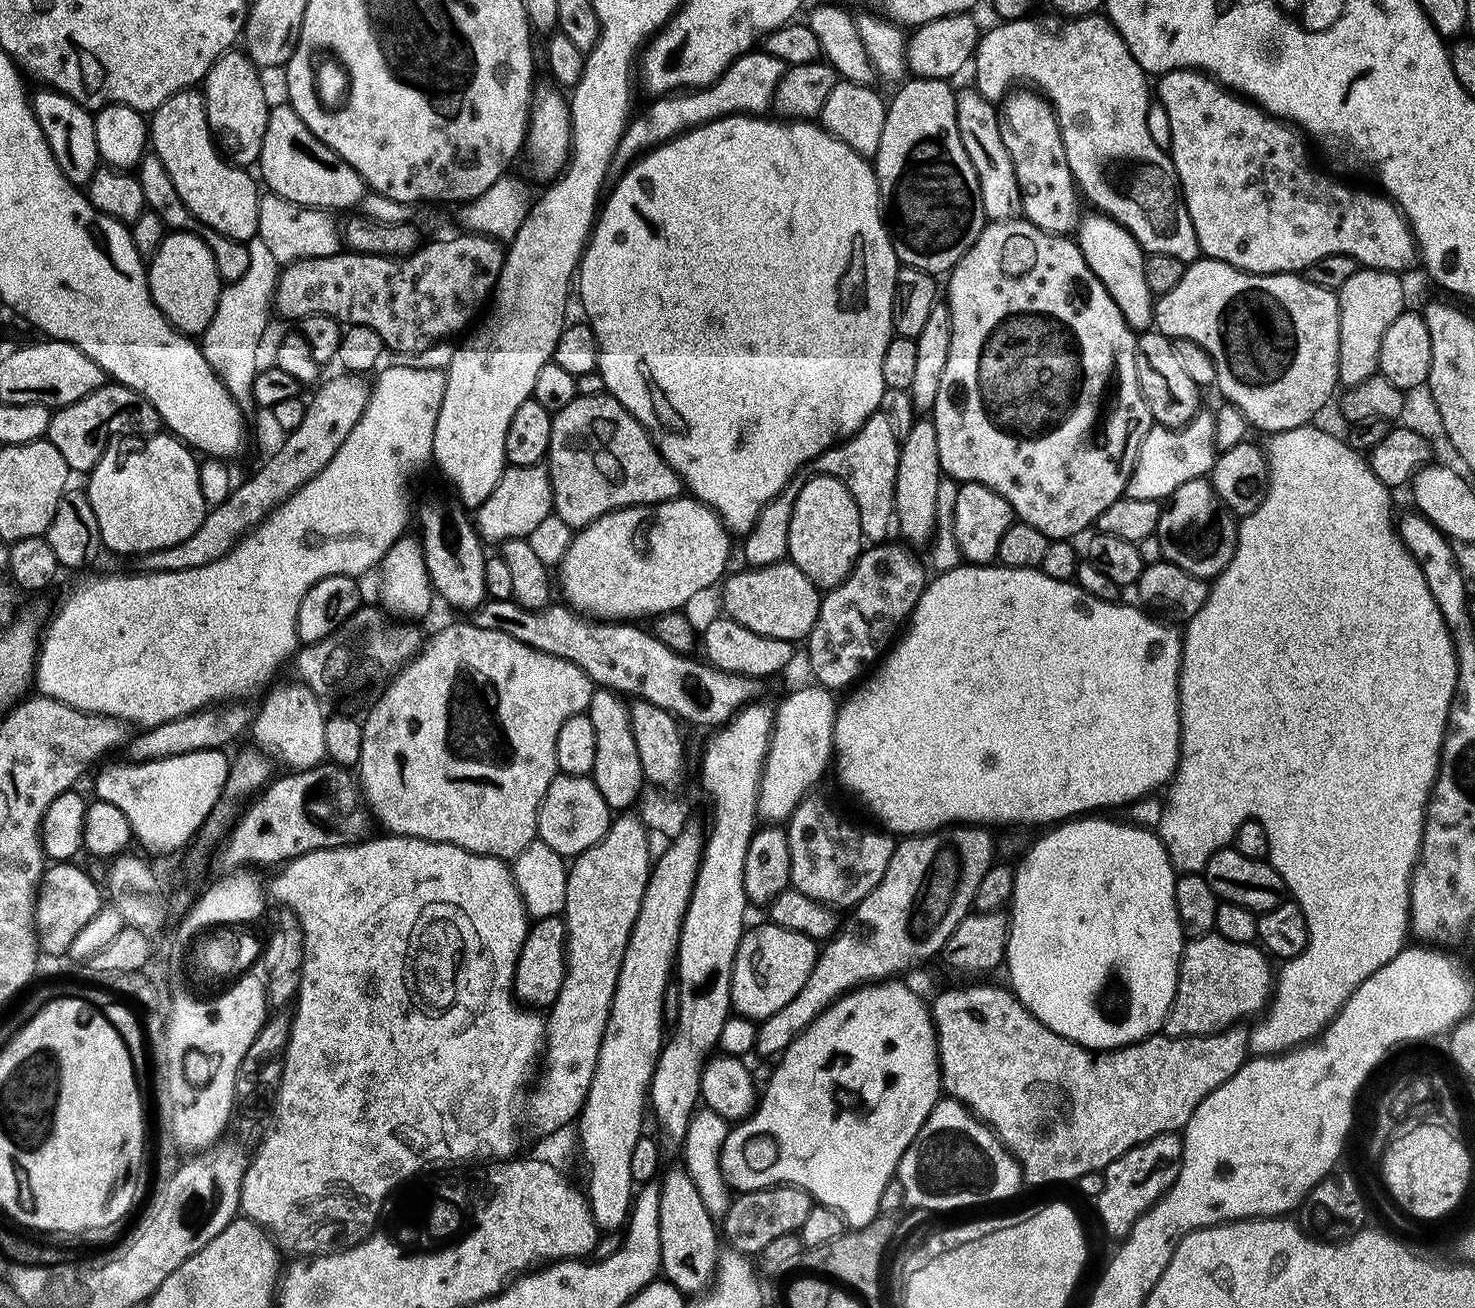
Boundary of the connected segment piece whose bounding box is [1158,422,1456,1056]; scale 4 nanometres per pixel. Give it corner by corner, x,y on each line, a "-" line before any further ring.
1309,422
1298,426
1294,430
1282,430
1273,432
1267,437
1268,440
1262,444
1264,457
1268,464
1268,482
1259,506
1248,516
1239,521
1236,529
1236,549
1220,575
1211,581
1208,589
1208,597
1205,604
1193,617
1186,622
1188,629
1183,629
1182,643
1180,646
1180,763
1176,766
1176,773
1172,775
1170,783
1167,785
1166,793
1168,797
1164,800
1164,809
1160,812
1160,828
1158,835
1160,841
1164,844
1166,854
1170,858
1173,868
1177,873
1195,872
1203,873
1205,866
1210,862
1210,858
1218,849
1227,848
1233,843
1238,826
1247,820
1257,820
1258,823
1266,830
1268,835
1268,854
1267,861
1271,864
1275,872
1280,875
1287,895
1291,897
1295,904
1302,910
1306,918
1308,927
1308,944
1292,960
1283,961
1281,970
1274,980
1274,991
1270,997
1270,1003
1263,1013
1260,1025
1250,1032
1250,1048
1253,1053
1261,1056
1271,1056
1281,1052
1287,1052
1290,1048
1299,1048
1301,1044
1309,1043
1316,1039
1328,1023
1334,1019
1340,1007
1346,1003
1354,994
1354,990
1363,980
1370,978
1386,962
1390,962
1401,948
1405,947
1407,937
1410,932
1410,921
1408,918
1408,891
1412,881
1412,871
1416,868
1416,860
1420,856
1420,843
1424,841
1424,818
1428,811
1428,797
1432,795
1432,787
1436,785
1436,776
1440,773
1440,747
1443,746
1444,730
1447,726
1448,711
1451,708
1452,695
1455,694
1456,686
1456,650
1452,644
1451,634
1444,624
1443,616
1439,612
1438,606
1431,597
1430,588
1427,585
1426,578
1417,562
1410,552
1404,547
1400,540
1400,535
1394,527
1394,518
1392,520
1392,496
1390,488
1379,480
1369,468
1367,459
1359,451
1356,451
1348,444
1347,439
1335,436
1332,432
1327,432
1324,428
1315,428
1315,423

